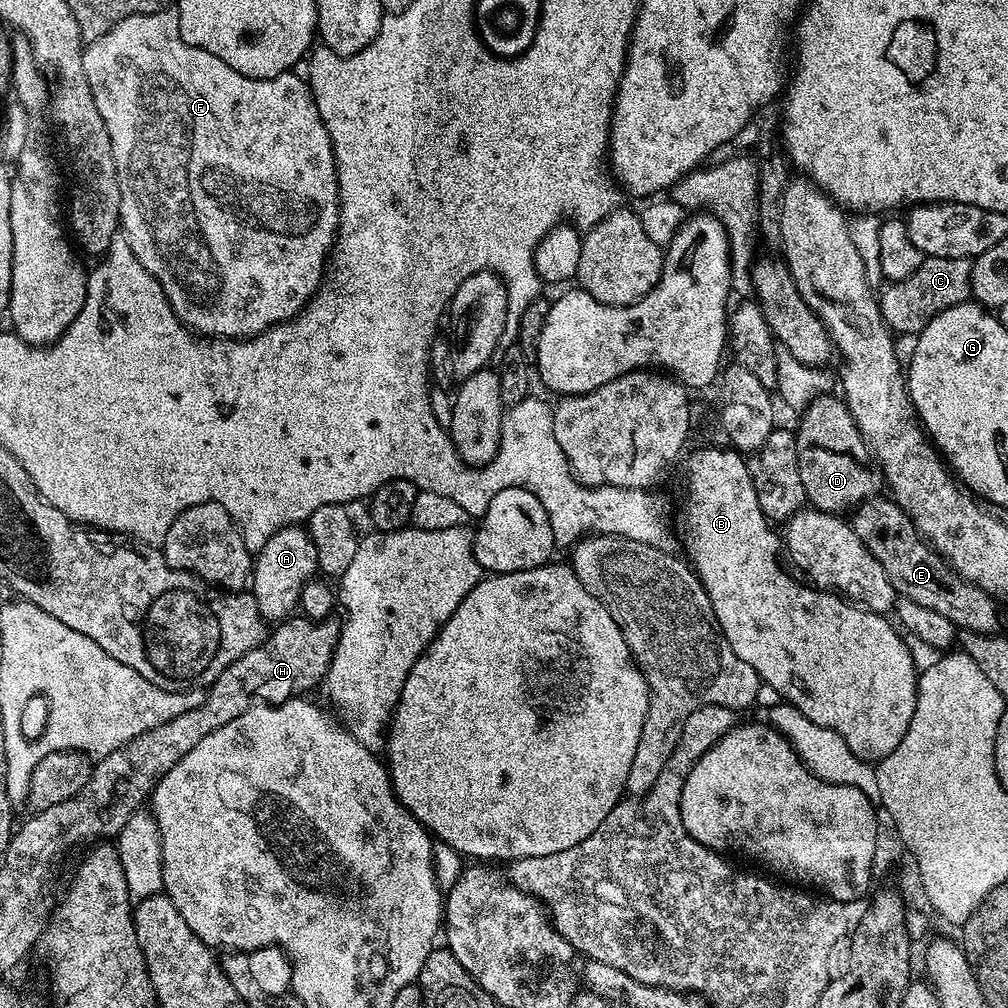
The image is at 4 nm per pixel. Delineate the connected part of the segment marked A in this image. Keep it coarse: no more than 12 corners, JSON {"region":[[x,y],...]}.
{"region":[[307,527],[255,553],[250,594],[265,621],[297,611],[319,566]]}

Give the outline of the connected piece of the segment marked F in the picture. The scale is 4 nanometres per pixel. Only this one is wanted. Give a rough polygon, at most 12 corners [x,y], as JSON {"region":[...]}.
{"region":[[87,45],[120,228],[176,317],[257,336],[340,225],[307,79]]}

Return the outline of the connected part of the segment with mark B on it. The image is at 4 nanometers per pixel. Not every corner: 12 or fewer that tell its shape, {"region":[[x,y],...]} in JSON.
{"region":[[749,461],[688,464],[730,650],[879,762],[918,671],[887,615],[799,584]]}

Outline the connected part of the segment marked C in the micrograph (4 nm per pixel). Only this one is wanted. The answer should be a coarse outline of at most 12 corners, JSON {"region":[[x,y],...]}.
{"region":[[925,256],[879,293],[893,333],[971,297],[972,260]]}

